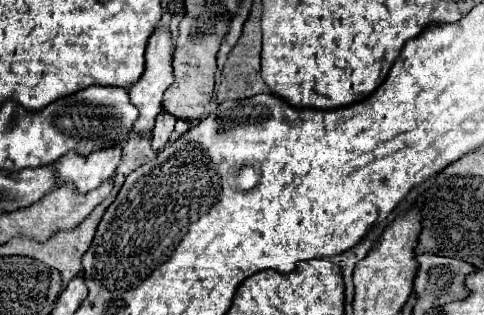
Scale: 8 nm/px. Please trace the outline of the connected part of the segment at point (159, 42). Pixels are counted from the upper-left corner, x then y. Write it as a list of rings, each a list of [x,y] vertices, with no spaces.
[[[156,26],[156,30],[152,32],[148,46],[146,46],[146,70],[142,74],[142,78],[132,84],[132,88],[128,90],[128,96],[132,100],[132,104],[136,104],[136,108],[140,110],[136,126],[132,126],[134,134],[150,134],[156,122],[156,116],[162,112],[162,94],[164,90],[172,84],[174,80],[174,70],[172,70],[172,52],[174,52],[174,44],[172,44],[172,32],[168,26]]]

